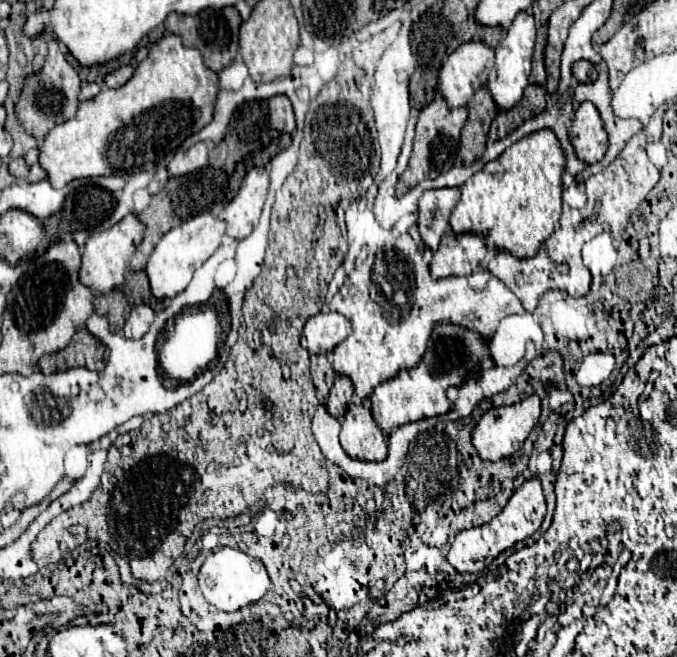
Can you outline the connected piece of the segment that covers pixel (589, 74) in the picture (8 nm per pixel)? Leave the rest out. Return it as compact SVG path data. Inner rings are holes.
M579 60L573 64L573 76L579 80L579 82L595 82L597 80L597 72L595 72L595 66L589 62L589 60Z

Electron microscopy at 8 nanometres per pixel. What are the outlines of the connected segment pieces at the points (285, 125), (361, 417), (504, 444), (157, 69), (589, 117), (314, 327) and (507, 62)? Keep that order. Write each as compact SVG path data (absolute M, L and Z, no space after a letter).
M283 94L269 98L269 122L277 132L293 132L295 116L291 100Z
M349 404L343 426L341 426L341 446L349 456L359 460L385 460L387 458L387 442L377 426L371 410L361 404Z
M531 394L529 398L525 398L517 404L511 404L511 406L499 406L499 408L487 410L481 416L481 420L477 422L477 426L473 428L473 434L471 434L477 454L483 460L491 460L491 462L513 456L523 446L531 428L537 424L539 414L541 414L541 400L539 400L537 394Z
M165 34L161 40L149 44L149 54L137 64L131 80L121 88L103 88L95 98L79 104L75 118L57 124L47 138L39 142L41 156L39 162L47 170L51 186L63 188L71 180L89 176L109 176L117 174L127 178L141 170L153 170L157 160L165 158L169 152L179 148L185 138L197 134L203 126L213 120L213 106L219 92L219 76L207 70L201 52L197 48L187 48L177 34Z
M583 102L577 108L573 126L569 130L569 138L575 146L579 160L587 164L595 164L605 156L609 138L603 120L599 116L599 110L595 110L591 102Z
M323 310L323 312L319 312L319 314L315 314L313 318L307 320L307 324L303 328L303 340L301 340L301 344L303 344L303 348L309 350L309 354L327 354L339 342L343 342L349 334L351 334L351 322L343 314Z
M519 12L513 24L507 28L507 36L501 40L501 44L495 48L495 66L489 74L489 92L499 108L513 108L521 96L523 90L529 84L531 74L531 58L533 58L533 46L535 46L535 20L529 12Z

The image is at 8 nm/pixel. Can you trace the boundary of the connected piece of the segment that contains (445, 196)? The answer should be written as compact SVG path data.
M439 188L423 192L419 198L419 232L425 246L433 252L437 250L441 236L449 230L449 216L459 196L459 188Z

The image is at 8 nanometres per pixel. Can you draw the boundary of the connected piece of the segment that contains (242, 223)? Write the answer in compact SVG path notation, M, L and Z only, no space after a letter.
M251 168L237 192L237 196L225 206L221 218L227 222L227 234L233 238L245 238L259 222L263 202L269 188L269 172L265 168Z

